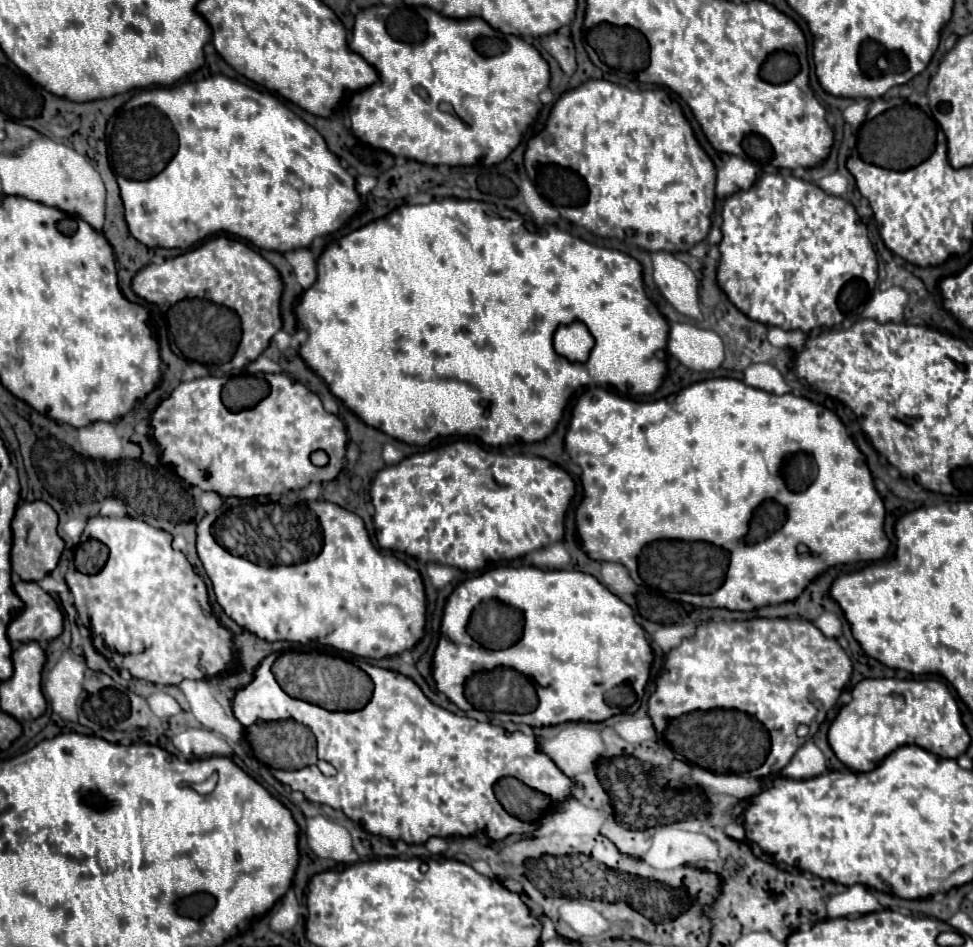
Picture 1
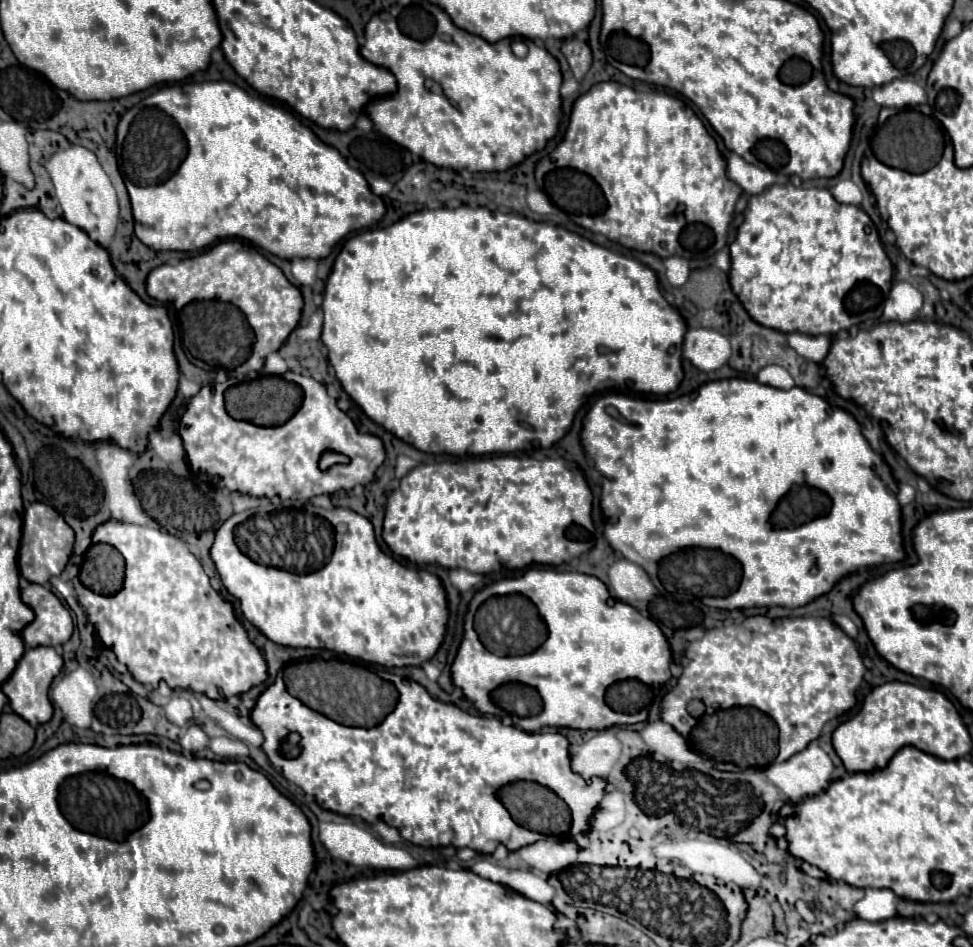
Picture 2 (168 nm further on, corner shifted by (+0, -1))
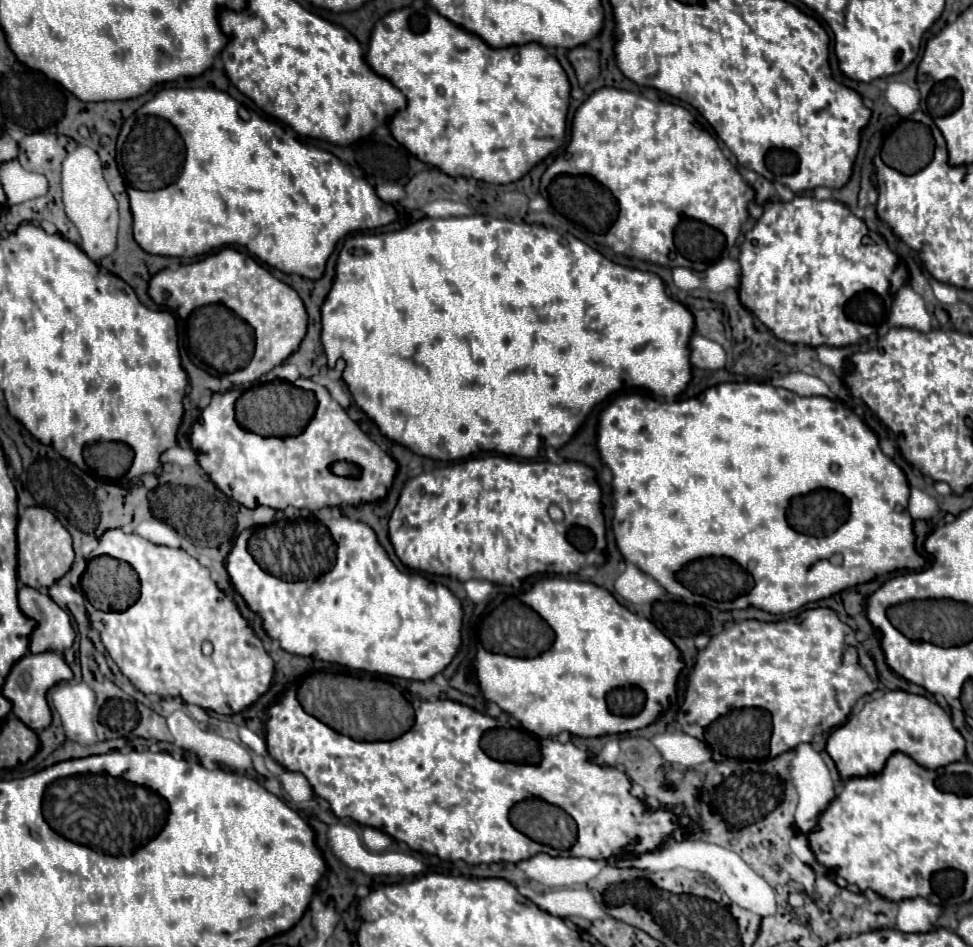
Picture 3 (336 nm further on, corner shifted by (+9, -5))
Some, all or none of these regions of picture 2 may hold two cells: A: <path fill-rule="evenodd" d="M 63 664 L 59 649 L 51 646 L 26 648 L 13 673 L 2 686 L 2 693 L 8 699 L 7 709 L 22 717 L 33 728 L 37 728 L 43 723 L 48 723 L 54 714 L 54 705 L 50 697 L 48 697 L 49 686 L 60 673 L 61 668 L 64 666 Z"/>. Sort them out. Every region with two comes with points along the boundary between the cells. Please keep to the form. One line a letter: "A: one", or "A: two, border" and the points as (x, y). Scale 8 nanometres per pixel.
A: one

